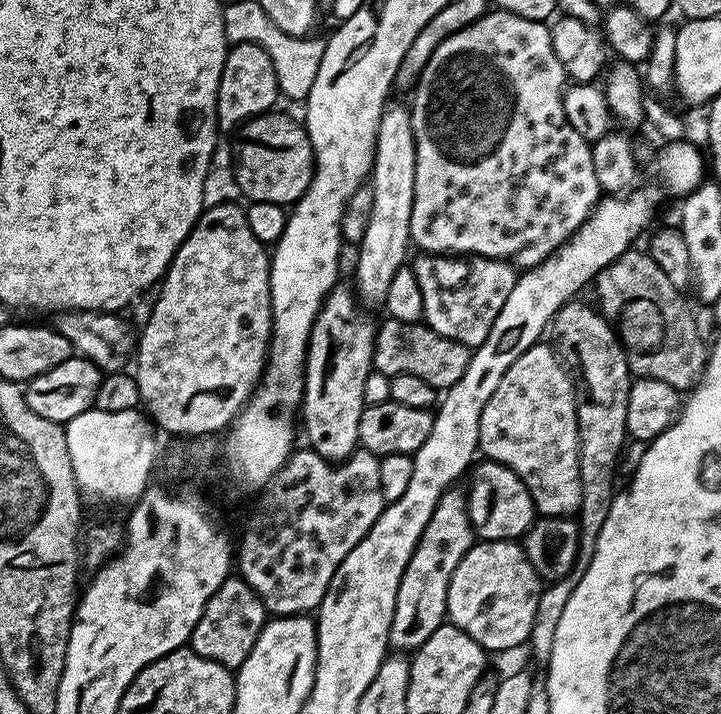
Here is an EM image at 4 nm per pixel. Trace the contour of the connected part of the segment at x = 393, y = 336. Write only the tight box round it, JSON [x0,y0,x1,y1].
[372,318,473,390]

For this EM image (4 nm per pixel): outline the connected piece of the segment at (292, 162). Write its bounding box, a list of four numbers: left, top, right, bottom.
[234,110,315,206]

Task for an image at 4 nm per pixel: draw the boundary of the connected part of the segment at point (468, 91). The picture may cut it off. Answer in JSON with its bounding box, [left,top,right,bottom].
[410,10,602,270]

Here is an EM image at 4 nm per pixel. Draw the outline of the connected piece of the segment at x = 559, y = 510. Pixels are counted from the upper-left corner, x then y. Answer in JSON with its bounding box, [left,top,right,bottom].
[479,342,582,517]

